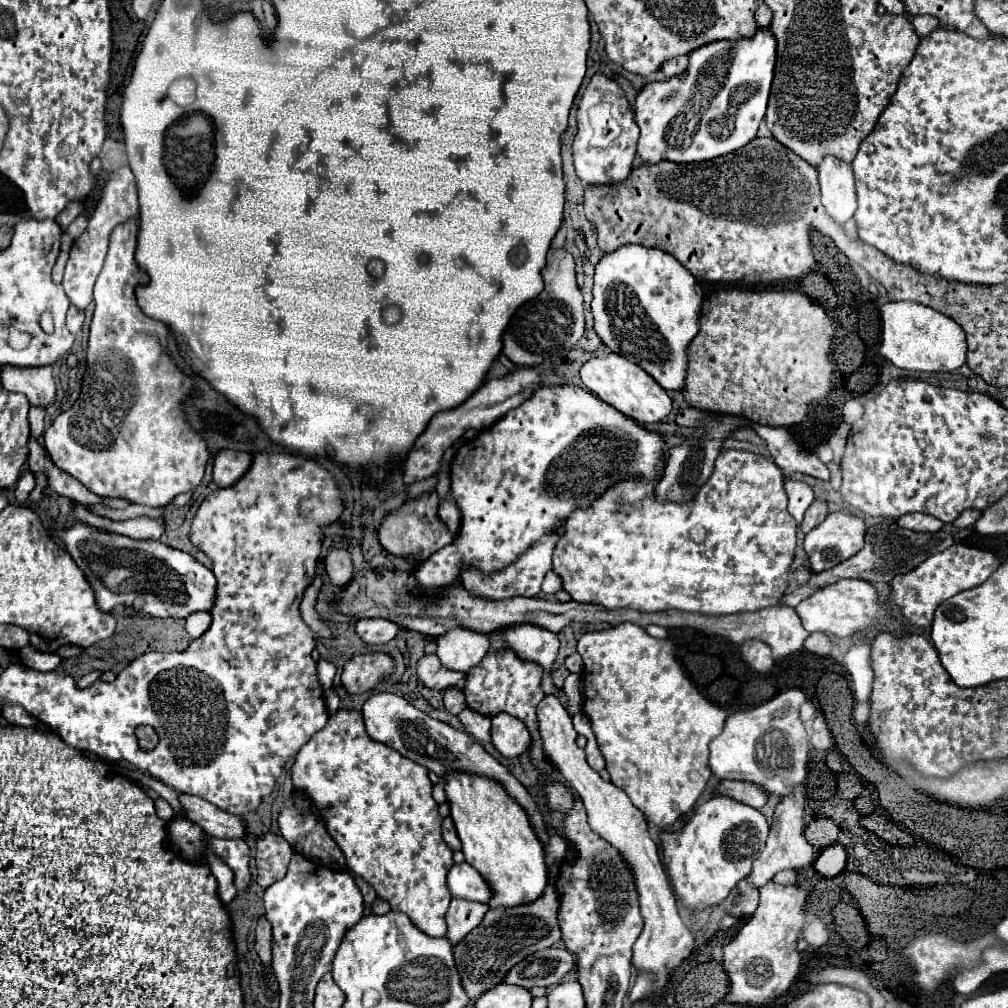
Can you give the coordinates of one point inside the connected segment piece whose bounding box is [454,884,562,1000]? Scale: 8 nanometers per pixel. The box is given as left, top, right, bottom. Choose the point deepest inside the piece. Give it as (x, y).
(503, 939)

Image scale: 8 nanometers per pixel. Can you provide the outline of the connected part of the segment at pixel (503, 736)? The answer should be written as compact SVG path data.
M500 712L492 716L492 744L502 756L514 758L530 748L532 736L522 720L512 714Z

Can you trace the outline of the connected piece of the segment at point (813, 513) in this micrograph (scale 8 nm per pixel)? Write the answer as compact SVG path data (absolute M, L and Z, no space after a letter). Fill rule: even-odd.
M816 500L816 502L812 504L812 508L808 508L808 512L804 514L804 520L802 520L802 524L800 524L800 530L802 530L804 534L808 534L814 526L818 526L818 524L826 518L826 514L828 514L826 502L824 502L824 500Z

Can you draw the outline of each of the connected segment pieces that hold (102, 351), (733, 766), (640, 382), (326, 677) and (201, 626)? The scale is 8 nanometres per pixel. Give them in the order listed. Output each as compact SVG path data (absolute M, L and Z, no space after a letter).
M138 216L118 224L110 234L106 262L94 286L96 310L90 324L82 394L74 406L62 412L44 432L44 446L56 466L80 480L98 496L138 500L138 504L146 506L166 506L176 494L190 492L200 484L210 453L204 442L204 434L192 432L184 420L180 420L180 412L176 412L176 400L180 400L180 392L190 392L192 384L168 358L168 326L148 318L136 304L134 288L140 282L146 282L146 276L134 258L136 236Z
M792 688L778 692L766 704L730 714L724 724L722 734L714 738L710 744L712 774L716 774L720 780L732 778L732 780L752 780L752 782L764 784L764 788L768 788L770 794L778 794L778 796L786 796L794 784L804 782L810 742L808 742L806 728L798 716L798 710L806 700L807 696L804 691Z
M610 352L604 358L588 358L580 370L582 382L584 386L596 394L600 400L608 402L610 406L614 406L618 412L622 412L624 416L634 418L640 424L654 424L660 422L664 416L670 414L672 410L672 400L666 394L666 390L644 370L640 370L636 364L628 362L626 358L620 358L620 354Z
M318 660L317 675L324 690L332 688L334 674L336 674L336 666L334 666L332 662L328 662L328 660Z
M194 612L194 614L186 616L184 622L186 622L186 632L192 638L200 638L208 630L212 618L210 618L210 612Z

